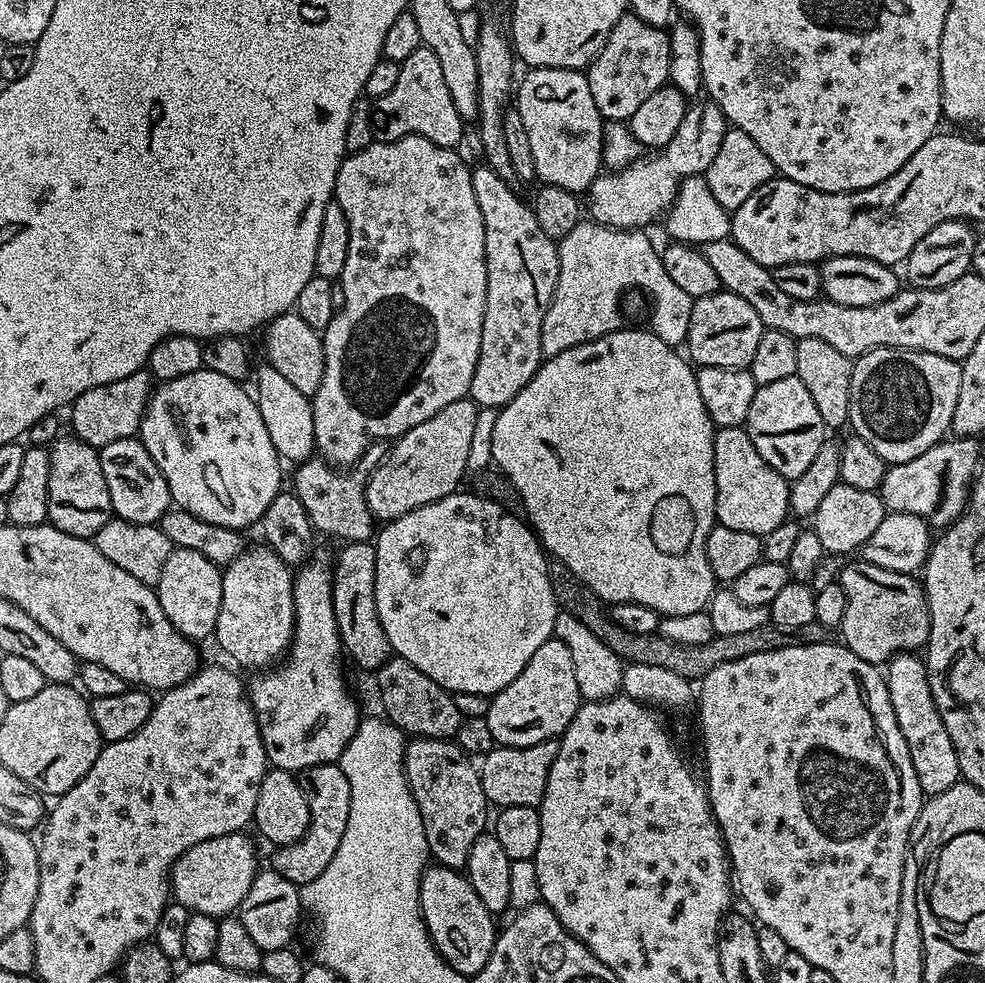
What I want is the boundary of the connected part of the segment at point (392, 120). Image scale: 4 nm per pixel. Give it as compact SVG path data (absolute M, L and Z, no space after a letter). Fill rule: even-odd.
M423 46L414 50L410 58L400 61L398 83L374 101L371 121L376 140L421 136L443 148L456 148L466 128L465 120L458 110L454 110L454 101L450 98L450 90L446 90L438 58L434 58L431 50Z

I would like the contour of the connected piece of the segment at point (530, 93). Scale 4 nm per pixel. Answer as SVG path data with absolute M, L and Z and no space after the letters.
M533 68L525 71L524 81L519 81L514 92L515 111L522 114L526 134L534 154L537 177L545 184L562 186L577 194L587 193L588 187L601 175L604 164L604 125L594 97L590 94L588 77L583 71L574 68Z

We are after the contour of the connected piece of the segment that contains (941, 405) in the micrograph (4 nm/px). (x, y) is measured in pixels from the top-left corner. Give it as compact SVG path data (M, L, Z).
M872 348L864 356L855 357L852 366L848 424L855 435L874 446L876 453L884 459L885 465L910 462L910 458L926 454L930 446L939 444L949 435L961 386L960 364L950 358L905 348Z

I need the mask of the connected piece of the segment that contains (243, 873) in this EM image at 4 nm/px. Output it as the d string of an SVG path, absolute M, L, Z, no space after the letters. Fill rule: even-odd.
M243 831L232 832L228 836L215 836L198 846L190 846L174 862L170 877L170 896L175 903L186 906L188 911L207 916L223 918L235 913L258 871L256 848Z

